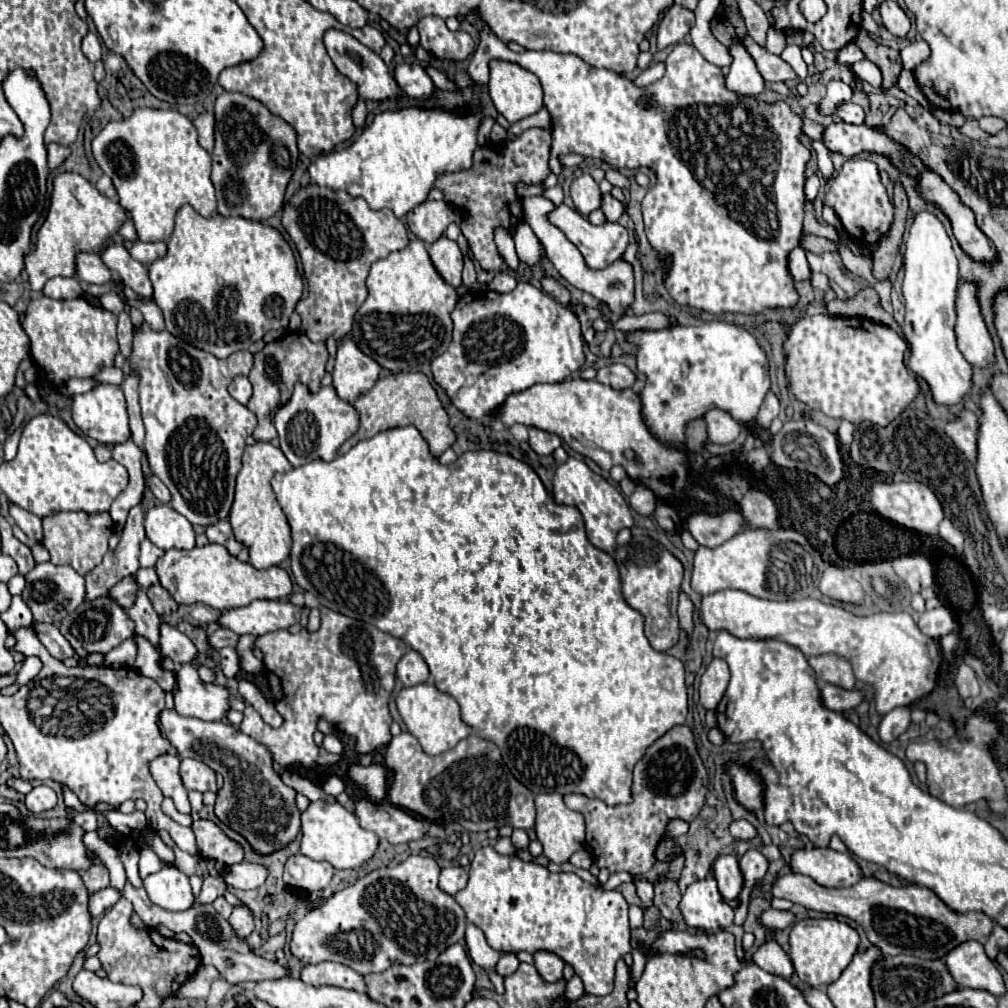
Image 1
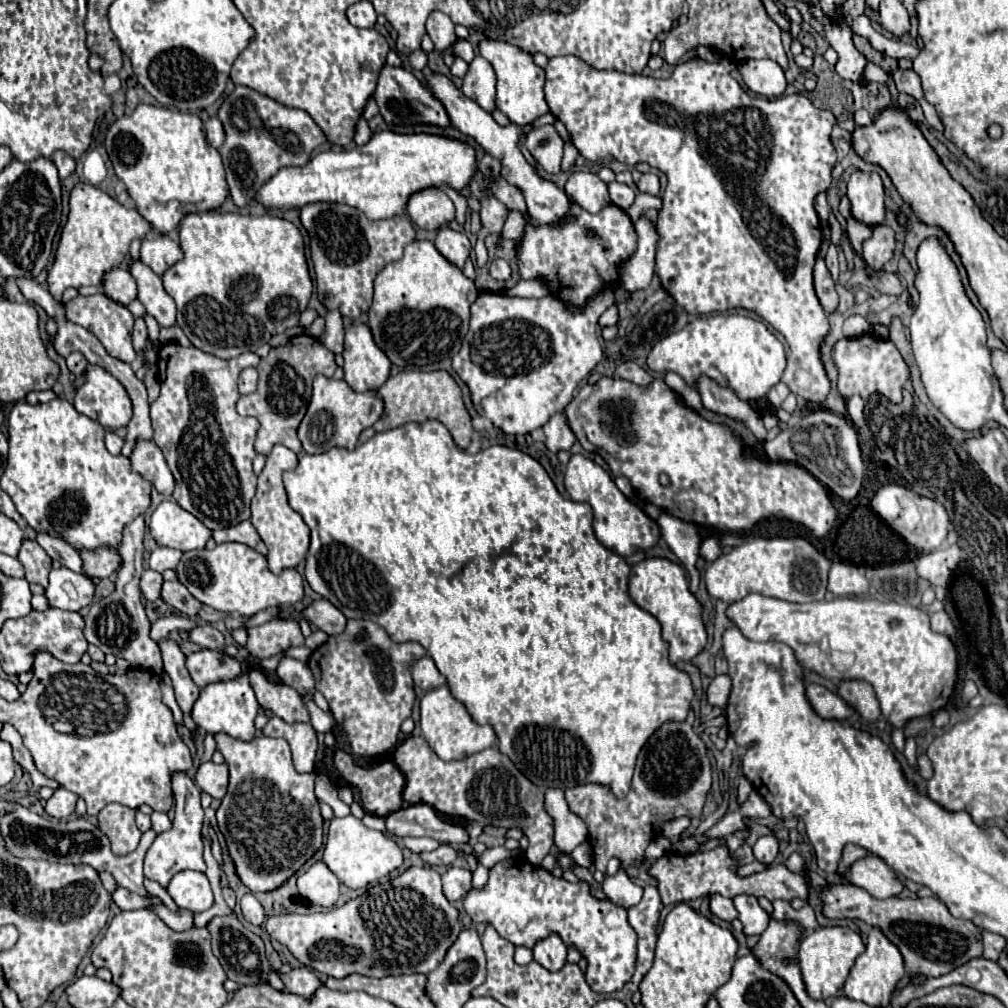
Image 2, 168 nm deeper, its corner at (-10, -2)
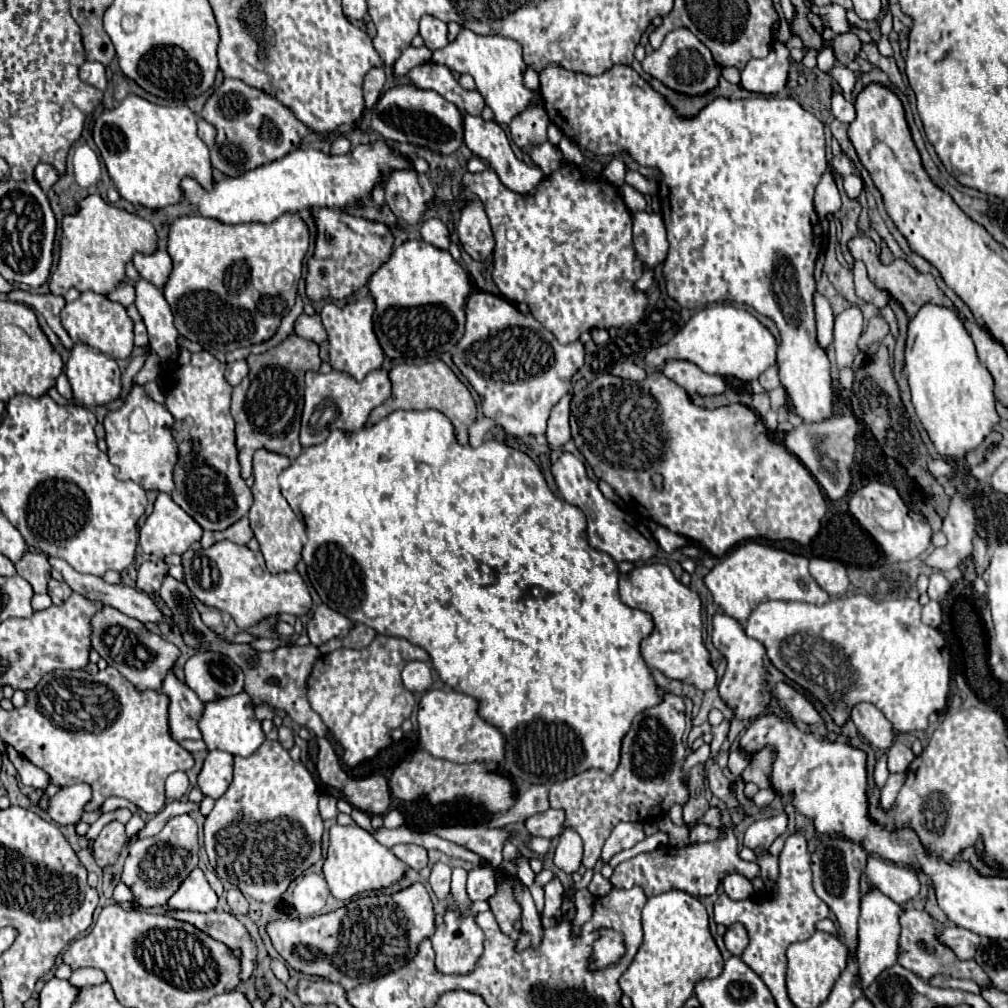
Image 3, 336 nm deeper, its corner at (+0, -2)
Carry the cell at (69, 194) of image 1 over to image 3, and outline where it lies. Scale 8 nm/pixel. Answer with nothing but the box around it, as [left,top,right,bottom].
[49,195,159,295]

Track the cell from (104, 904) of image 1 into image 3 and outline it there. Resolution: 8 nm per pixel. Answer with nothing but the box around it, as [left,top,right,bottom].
[169,909,257,982]

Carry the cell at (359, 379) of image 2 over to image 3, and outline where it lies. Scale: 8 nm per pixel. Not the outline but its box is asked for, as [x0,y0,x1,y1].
[321,297,385,381]

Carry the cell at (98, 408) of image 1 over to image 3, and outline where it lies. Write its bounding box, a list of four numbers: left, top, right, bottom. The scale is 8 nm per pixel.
[65,343,121,407]

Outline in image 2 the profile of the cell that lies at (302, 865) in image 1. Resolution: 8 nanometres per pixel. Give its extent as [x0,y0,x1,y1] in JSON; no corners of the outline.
[297,861,339,907]

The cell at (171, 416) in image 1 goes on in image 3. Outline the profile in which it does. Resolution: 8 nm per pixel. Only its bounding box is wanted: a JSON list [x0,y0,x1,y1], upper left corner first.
[165,353,253,531]

